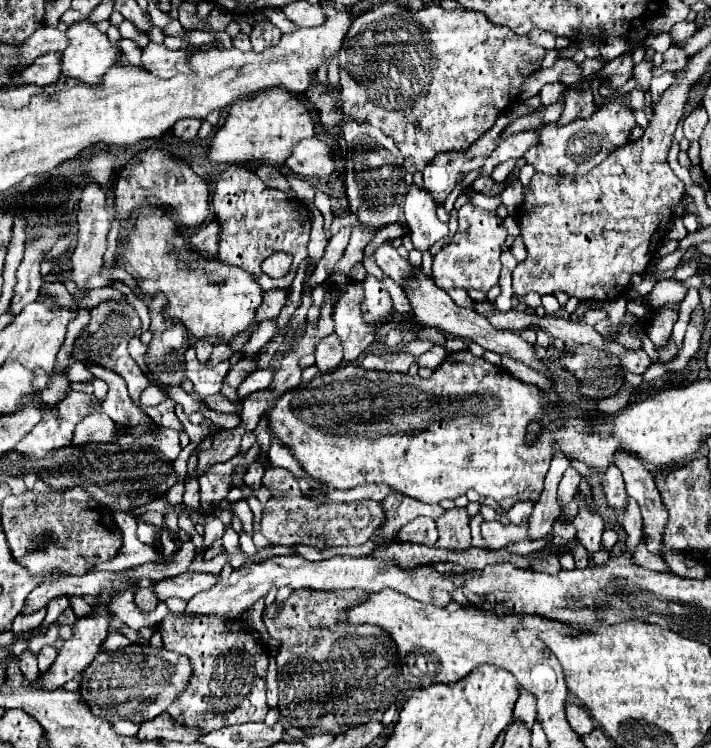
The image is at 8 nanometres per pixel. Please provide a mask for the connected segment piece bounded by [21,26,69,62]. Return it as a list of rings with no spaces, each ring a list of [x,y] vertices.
[[[41,26],[27,42],[21,44],[23,46],[23,60],[35,60],[39,54],[45,52],[57,52],[57,50],[65,50],[69,46],[69,38],[67,32],[61,32],[53,26]]]

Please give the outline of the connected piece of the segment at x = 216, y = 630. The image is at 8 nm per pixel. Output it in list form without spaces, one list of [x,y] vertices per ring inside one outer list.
[[[167,614],[163,622],[159,624],[159,632],[163,638],[163,646],[167,650],[173,650],[181,656],[187,656],[191,662],[191,676],[187,680],[187,688],[175,698],[175,702],[167,708],[167,714],[187,726],[197,728],[201,732],[211,732],[223,726],[235,726],[243,722],[263,722],[267,714],[265,704],[265,676],[267,676],[267,662],[269,662],[269,650],[247,630],[247,626],[237,620],[223,620],[223,618],[175,618],[173,614]]]

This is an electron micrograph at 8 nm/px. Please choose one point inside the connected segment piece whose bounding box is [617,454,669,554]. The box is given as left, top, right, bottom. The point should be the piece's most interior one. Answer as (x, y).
(640, 486)

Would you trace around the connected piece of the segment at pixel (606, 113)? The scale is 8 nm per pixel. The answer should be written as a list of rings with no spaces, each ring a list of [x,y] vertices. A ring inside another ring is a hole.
[[[603,102],[599,110],[583,120],[573,120],[565,126],[543,124],[539,128],[539,144],[531,146],[525,152],[525,160],[535,166],[535,172],[549,176],[565,176],[565,174],[587,174],[597,164],[601,164],[613,150],[625,146],[629,142],[631,130],[635,128],[633,110],[619,102]]]

